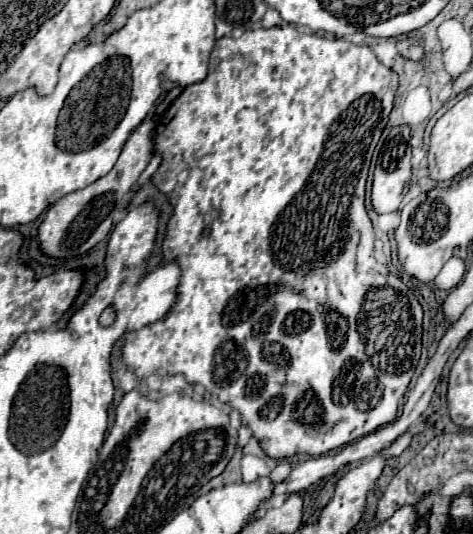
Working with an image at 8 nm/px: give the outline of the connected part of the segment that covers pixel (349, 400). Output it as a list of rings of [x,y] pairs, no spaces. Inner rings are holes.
[[[287,25],[287,27],[271,27],[271,29],[257,29],[257,31],[245,31],[239,39],[235,37],[221,37],[217,39],[215,43],[215,49],[211,53],[211,59],[209,59],[209,75],[203,83],[195,83],[191,87],[185,87],[183,93],[177,97],[177,101],[169,107],[167,111],[167,123],[159,123],[157,127],[157,135],[155,135],[155,151],[159,151],[163,155],[163,163],[159,167],[159,171],[153,175],[153,181],[155,185],[169,195],[173,207],[175,207],[175,213],[167,225],[167,235],[165,235],[165,241],[163,241],[163,255],[165,259],[173,259],[177,263],[181,263],[181,269],[183,269],[183,275],[181,275],[181,283],[179,283],[179,295],[177,295],[177,303],[171,307],[171,311],[165,315],[165,319],[157,321],[157,323],[151,323],[147,327],[143,327],[141,331],[133,331],[127,335],[127,345],[123,347],[123,361],[127,363],[129,369],[135,371],[135,375],[139,379],[151,375],[151,373],[183,373],[187,377],[189,383],[201,383],[209,393],[217,395],[217,399],[221,403],[227,403],[229,407],[237,409],[241,413],[241,421],[247,423],[253,431],[253,435],[259,439],[263,451],[273,457],[273,459],[285,459],[285,457],[293,457],[293,455],[323,455],[323,453],[329,453],[337,447],[343,447],[347,443],[353,443],[355,439],[359,437],[365,437],[369,433],[373,433],[375,429],[379,429],[381,425],[387,425],[387,423],[393,423],[395,417],[397,417],[397,409],[399,409],[399,401],[403,399],[405,391],[407,391],[407,385],[415,373],[415,367],[419,363],[419,357],[421,357],[421,337],[423,337],[423,309],[417,301],[417,297],[413,295],[413,291],[395,275],[389,273],[389,269],[383,265],[383,263],[363,263],[359,265],[357,263],[357,253],[355,253],[355,261],[347,257],[343,257],[347,253],[347,243],[353,243],[353,231],[361,231],[363,229],[371,229],[371,219],[365,211],[365,205],[363,205],[363,197],[365,197],[365,179],[367,179],[367,171],[369,171],[369,161],[371,161],[371,155],[373,155],[373,149],[387,125],[387,119],[389,119],[389,113],[391,113],[391,107],[393,107],[393,99],[395,99],[395,81],[397,81],[397,73],[389,67],[385,67],[383,63],[377,61],[375,53],[367,47],[367,45],[353,45],[345,39],[325,39],[325,37],[319,37],[319,35],[305,35],[305,33],[299,33],[293,25]],[[347,111],[347,127],[333,127],[333,123],[341,117],[341,113]],[[339,249],[339,255],[335,257],[333,251]]]

